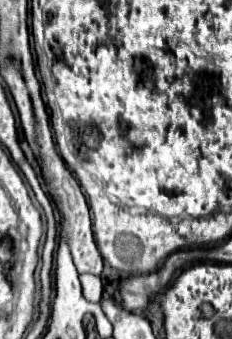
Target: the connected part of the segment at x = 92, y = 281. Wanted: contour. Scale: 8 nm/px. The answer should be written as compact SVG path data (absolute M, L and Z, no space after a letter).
M86 273L86 275L80 275L80 283L82 283L82 293L88 301L98 303L102 299L102 281L100 281L100 277Z

